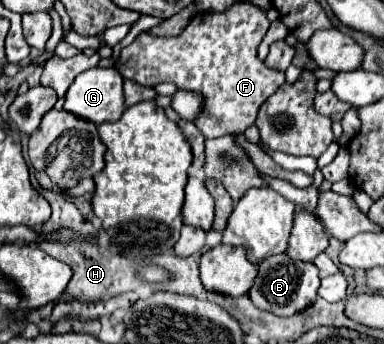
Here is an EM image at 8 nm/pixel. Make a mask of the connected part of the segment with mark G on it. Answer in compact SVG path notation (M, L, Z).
M94 67L88 69L84 73L80 73L74 83L70 85L68 93L66 93L66 103L64 109L70 111L76 117L88 119L96 125L104 123L104 121L118 121L124 113L124 95L122 95L122 75L110 67L110 69L102 69L102 67Z

